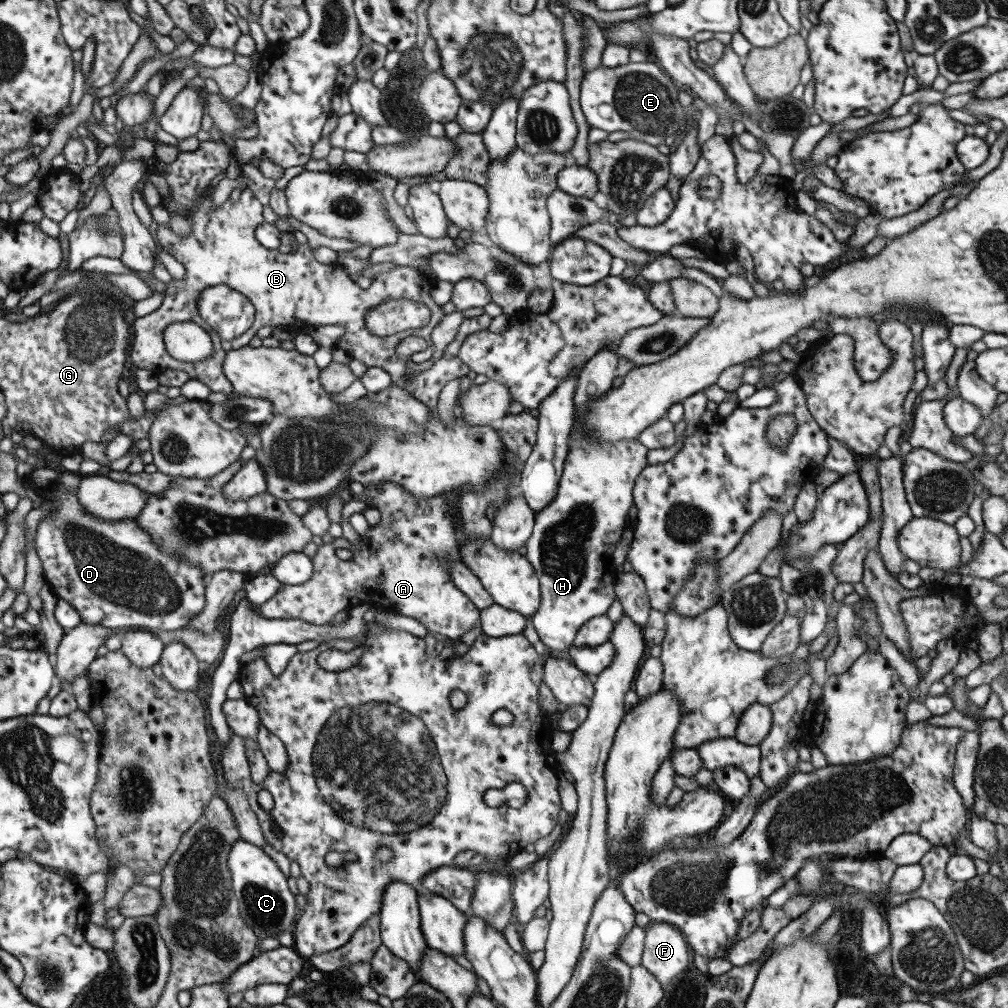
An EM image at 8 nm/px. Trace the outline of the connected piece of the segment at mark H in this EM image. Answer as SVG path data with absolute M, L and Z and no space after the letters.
M571 437L568 442L570 443L568 444L568 451L562 464L562 473L555 496L553 497L553 500L549 501L549 504L546 504L541 510L536 512L531 534L524 544L524 558L533 568L537 583L539 583L539 599L541 599L539 600L539 608L537 608L537 612L531 615L531 625L533 626L533 630L535 630L535 634L537 634L539 641L547 648L547 651L555 650L555 652L563 652L563 650L567 650L569 646L572 645L577 630L579 630L587 620L591 620L597 615L606 613L607 610L609 610L609 606L611 606L611 602L615 599L613 588L617 575L611 567L611 552L613 552L615 544L617 544L617 540L619 540L621 532L623 532L623 528L629 526L627 512L629 512L631 505L634 505L632 497L632 488L635 484L634 480L641 472L641 469L648 465L645 460L645 453L648 450L637 439L618 440L617 442L610 443L607 441L596 441L591 437Z

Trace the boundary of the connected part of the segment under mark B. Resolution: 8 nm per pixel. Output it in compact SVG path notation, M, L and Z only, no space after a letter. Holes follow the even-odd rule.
M245 188L240 192L240 195L235 201L231 201L228 198L220 206L217 206L215 210L212 210L211 190L207 190L206 194L198 200L197 204L192 208L192 211L189 212L187 219L188 222L191 223L191 232L189 232L187 236L177 236L177 234L174 234L170 230L154 229L154 237L157 246L159 249L165 250L166 253L173 256L177 262L183 265L183 268L185 268L185 276L183 276L183 279L175 279L166 284L161 304L155 310L149 311L147 315L134 317L130 322L132 339L128 342L129 346L126 352L128 365L136 367L137 369L147 370L153 375L165 369L181 370L187 372L189 379L197 379L203 382L203 384L206 384L212 392L222 392L226 394L227 397L232 396L232 384L227 380L223 371L221 371L221 363L223 363L223 356L226 353L221 349L221 339L219 335L202 320L196 309L197 297L201 290L209 288L210 286L225 285L245 296L254 308L254 319L253 322L251 322L251 326L249 326L243 334L230 339L231 349L239 349L247 345L249 340L256 335L257 330L262 326L278 326L291 329L296 320L300 320L308 329L323 325L341 325L344 328L344 332L339 336L335 347L343 350L343 352L352 359L363 363L363 366L366 368L377 367L385 370L385 372L389 373L390 379L395 386L399 389L404 388L408 390L415 400L423 403L428 408L433 408L435 406L438 401L439 391L444 387L446 382L461 378L470 371L458 358L459 347L469 334L490 328L491 317L482 313L472 318L464 318L462 323L458 326L453 340L443 349L441 358L432 365L429 370L425 370L424 372L412 372L408 375L408 371L403 368L403 364L397 360L397 355L394 350L397 343L406 336L421 336L421 338L425 338L425 336L431 332L431 329L441 320L443 313L440 310L440 306L430 295L432 288L434 288L435 279L431 278L431 276L418 273L414 268L395 265L391 270L385 272L385 274L377 273L377 276L373 275L373 284L370 284L363 290L352 281L352 276L348 275L337 262L321 264L315 260L312 252L309 250L309 246L305 243L297 244L297 249L294 253L279 253L277 249L271 250L261 246L257 242L257 239L253 237L253 233L255 233L257 227L264 224L262 207L258 198L253 196L253 193L249 189ZM398 298L414 300L415 302L424 304L430 310L429 322L419 330L419 334L415 334L413 329L403 330L390 336L375 336L371 334L365 328L364 314L366 310L369 307L374 307L382 303L384 300ZM174 322L194 322L207 332L213 347L211 356L207 356L205 361L197 361L197 363L182 362L173 359L165 350L162 332L168 324L173 324Z

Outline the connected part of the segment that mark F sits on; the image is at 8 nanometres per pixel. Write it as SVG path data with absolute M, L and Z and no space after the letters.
M651 922L644 928L640 965L652 974L661 986L665 986L690 963L685 941L676 926Z

